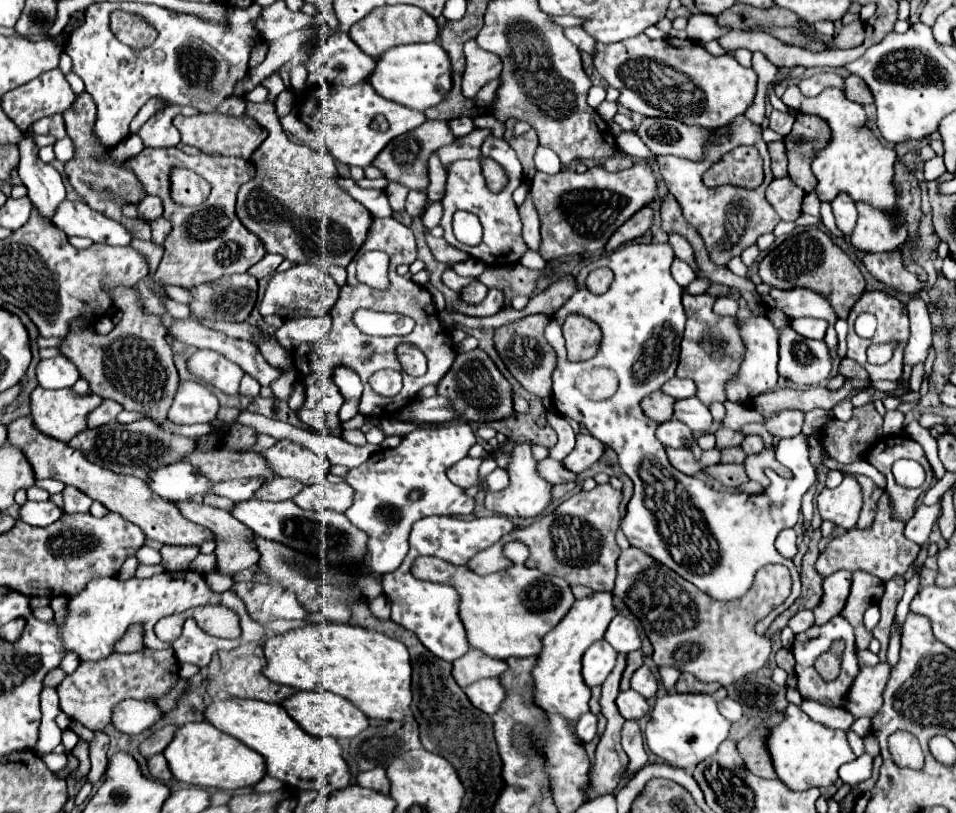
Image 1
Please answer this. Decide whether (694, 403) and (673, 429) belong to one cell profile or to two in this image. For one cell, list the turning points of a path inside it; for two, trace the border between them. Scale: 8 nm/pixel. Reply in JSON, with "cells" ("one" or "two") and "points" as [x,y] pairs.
{"cells":"two","points":[[674,417],[680,420],[680,422],[686,424],[686,426],[688,426],[688,428],[690,428],[690,430],[692,430],[692,432],[696,436]]}

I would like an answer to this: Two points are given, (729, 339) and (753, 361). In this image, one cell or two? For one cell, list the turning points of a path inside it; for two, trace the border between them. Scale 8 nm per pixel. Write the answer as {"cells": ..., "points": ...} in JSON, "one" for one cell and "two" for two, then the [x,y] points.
{"cells":"two","points":[[727,400],[727,385],[738,375],[739,369],[741,368],[746,353],[746,345],[744,344],[742,337],[740,336],[740,324]]}

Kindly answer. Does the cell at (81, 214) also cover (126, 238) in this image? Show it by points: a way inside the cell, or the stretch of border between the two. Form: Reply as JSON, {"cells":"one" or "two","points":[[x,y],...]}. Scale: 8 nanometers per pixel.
{"cells":"one","points":[[106,229]]}

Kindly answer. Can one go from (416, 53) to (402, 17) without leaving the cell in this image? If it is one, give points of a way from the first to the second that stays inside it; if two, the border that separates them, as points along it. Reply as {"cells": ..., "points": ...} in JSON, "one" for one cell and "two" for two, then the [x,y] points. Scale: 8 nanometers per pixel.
{"cells":"two","points":[[377,59],[380,56],[382,56],[384,52],[389,51],[390,48],[395,48],[406,44],[430,43],[438,40]]}

